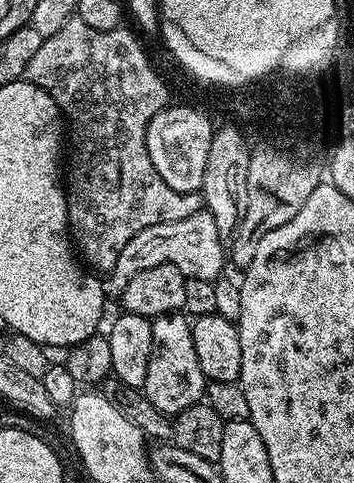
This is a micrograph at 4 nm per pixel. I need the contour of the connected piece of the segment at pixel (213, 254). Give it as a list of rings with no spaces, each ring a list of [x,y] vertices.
[[[201,208],[193,216],[185,216],[185,220],[153,224],[153,228],[137,232],[137,236],[121,248],[121,256],[117,256],[117,264],[109,271],[109,278],[115,292],[121,292],[137,272],[145,272],[145,268],[154,268],[156,264],[173,264],[186,279],[215,282],[224,273],[223,262],[225,266],[225,241],[217,232],[213,215]]]

